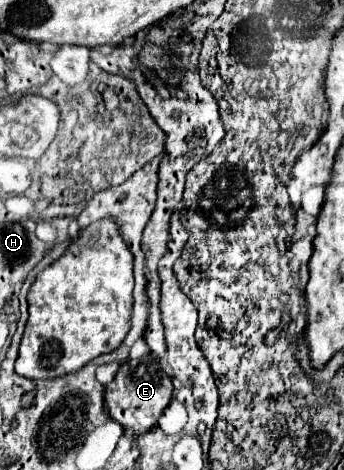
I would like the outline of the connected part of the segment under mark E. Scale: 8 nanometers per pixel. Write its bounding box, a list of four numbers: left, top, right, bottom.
[105,354,173,434]

